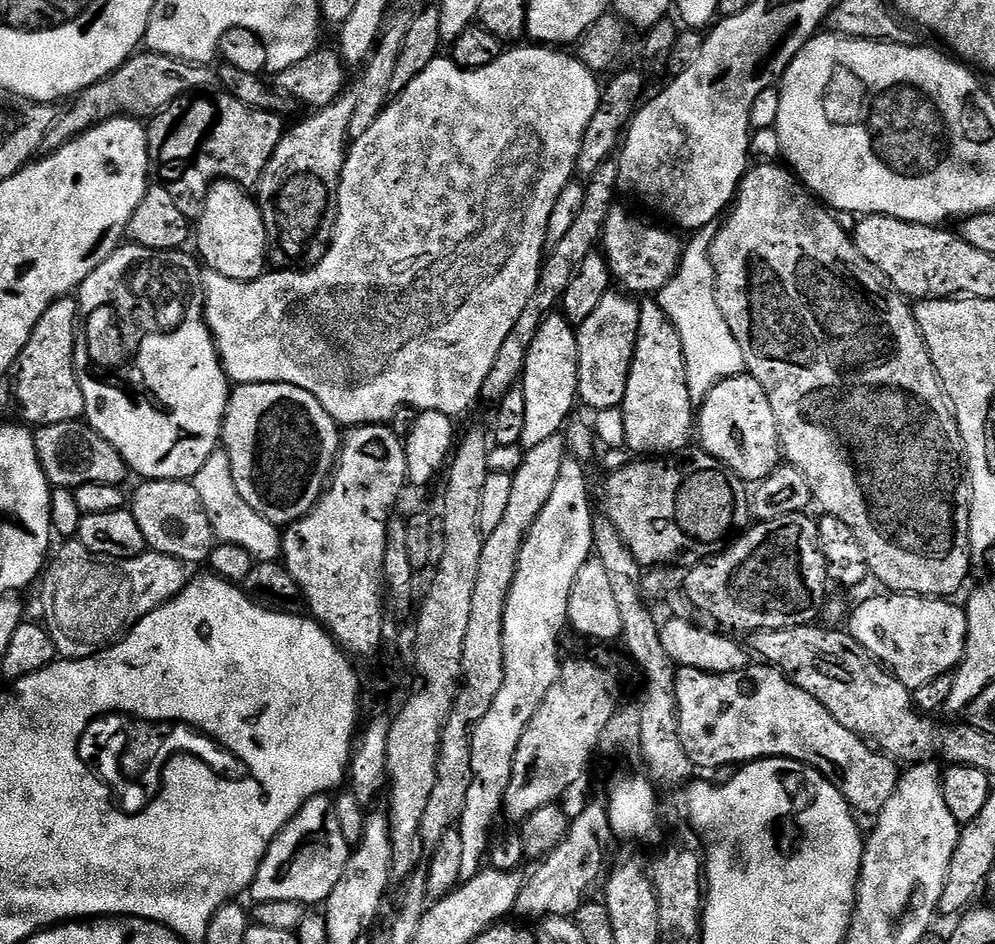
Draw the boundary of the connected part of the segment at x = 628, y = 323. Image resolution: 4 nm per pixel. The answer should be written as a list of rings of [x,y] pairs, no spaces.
[[[610,290],[602,298],[602,303],[594,310],[594,314],[590,314],[590,318],[586,318],[586,322],[582,322],[575,329],[578,354],[578,400],[581,405],[584,403],[586,407],[592,408],[593,413],[621,407],[634,358],[635,342],[638,340],[639,312],[640,304],[635,299],[619,291]]]

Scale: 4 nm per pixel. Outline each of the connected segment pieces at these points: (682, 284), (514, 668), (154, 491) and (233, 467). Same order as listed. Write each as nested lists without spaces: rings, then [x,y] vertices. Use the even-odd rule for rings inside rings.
[[[708,224],[693,235],[696,237],[692,245],[683,249],[678,270],[658,294],[662,310],[681,336],[684,374],[688,380],[690,398],[694,402],[703,401],[720,380],[741,375],[745,371],[742,346],[738,346],[738,338],[730,334],[730,326],[726,326],[726,318],[722,318],[722,310],[718,310],[714,266],[708,253],[716,237],[716,229],[716,224]]]
[[[566,458],[558,476],[557,485],[550,494],[550,502],[542,514],[530,526],[524,539],[522,554],[518,558],[518,570],[514,574],[514,586],[510,586],[510,594],[506,598],[506,618],[502,630],[502,646],[504,647],[504,669],[506,678],[502,678],[502,690],[498,690],[498,698],[494,698],[494,706],[490,706],[486,718],[478,722],[472,731],[472,785],[466,790],[466,802],[462,806],[462,814],[458,821],[458,831],[462,834],[462,881],[474,878],[485,867],[486,857],[493,847],[492,827],[496,819],[501,819],[506,798],[506,786],[510,786],[514,754],[522,742],[522,734],[534,718],[538,706],[542,706],[542,698],[550,694],[550,686],[558,682],[560,677],[560,635],[564,628],[569,627],[568,607],[570,606],[570,590],[574,586],[574,578],[578,578],[578,570],[593,559],[592,547],[592,500],[588,492],[588,482],[584,474],[585,467],[578,461]]]
[[[144,480],[130,496],[130,511],[134,522],[138,522],[138,530],[142,530],[145,545],[158,554],[166,554],[170,558],[180,560],[186,566],[203,565],[214,547],[214,537],[210,518],[206,518],[206,510],[202,510],[202,498],[198,498],[198,490],[194,490],[191,480]]]
[[[238,384],[231,389],[224,415],[222,451],[230,458],[230,474],[234,474],[238,494],[274,525],[297,524],[312,511],[330,483],[341,443],[341,425],[326,414],[322,402],[310,390],[289,384]]]

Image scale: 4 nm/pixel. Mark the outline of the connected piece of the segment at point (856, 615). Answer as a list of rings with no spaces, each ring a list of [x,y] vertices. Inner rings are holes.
[[[883,594],[864,600],[852,612],[847,631],[871,656],[910,690],[959,668],[968,637],[968,614],[948,598]]]

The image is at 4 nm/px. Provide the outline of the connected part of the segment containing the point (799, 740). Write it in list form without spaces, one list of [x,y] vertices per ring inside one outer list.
[[[763,662],[749,672],[734,670],[730,674],[710,674],[693,668],[680,668],[676,674],[676,713],[682,750],[690,754],[697,769],[711,770],[727,764],[743,766],[753,760],[797,760],[818,770],[848,800],[857,813],[875,817],[890,802],[902,775],[897,761],[877,750],[869,741],[855,736],[846,726],[834,722],[830,710],[806,690],[794,686],[779,670]]]

